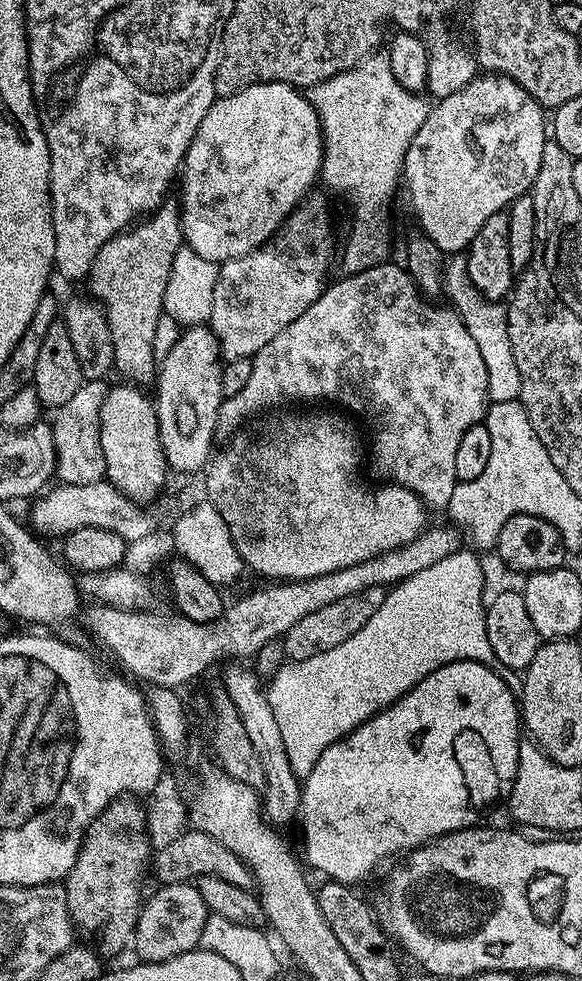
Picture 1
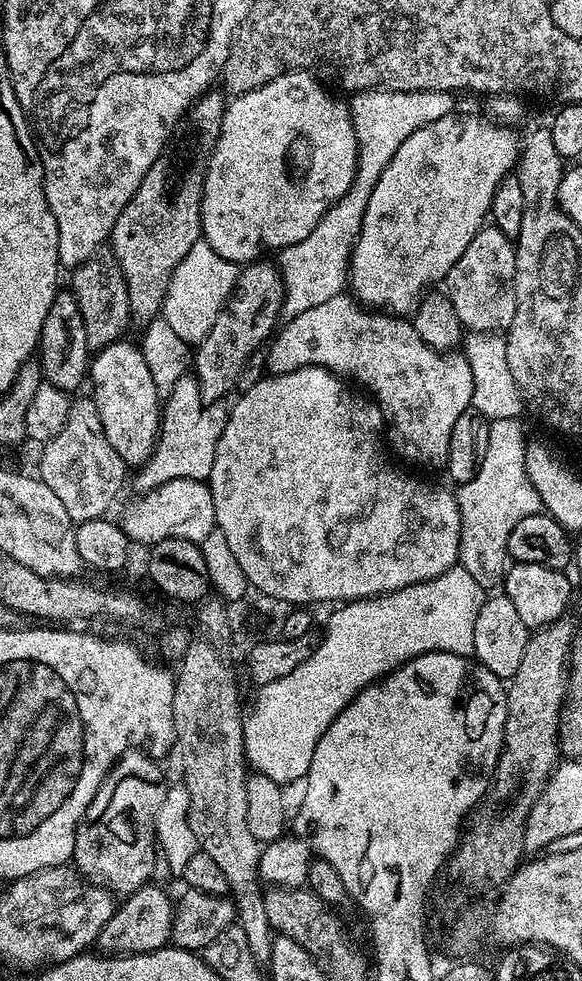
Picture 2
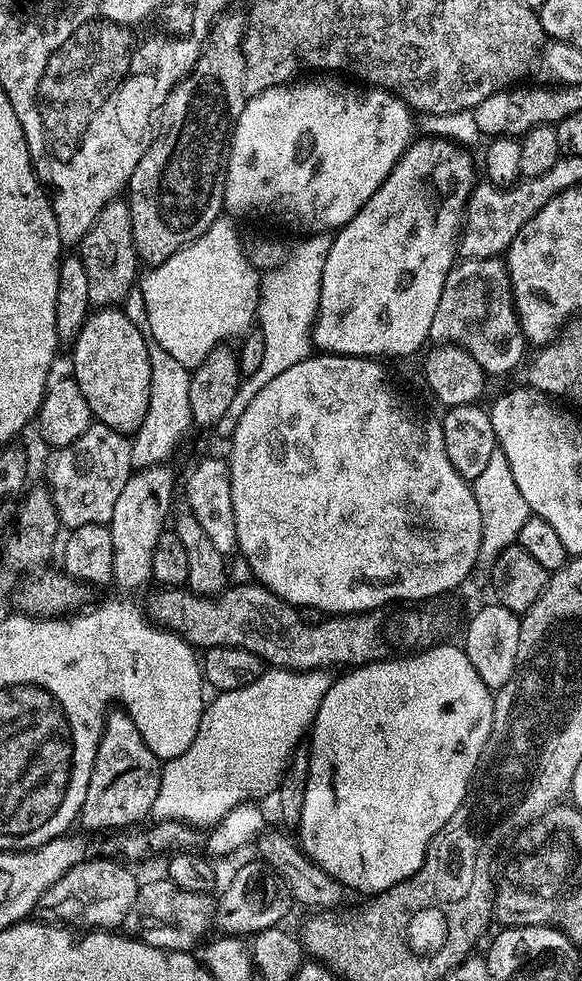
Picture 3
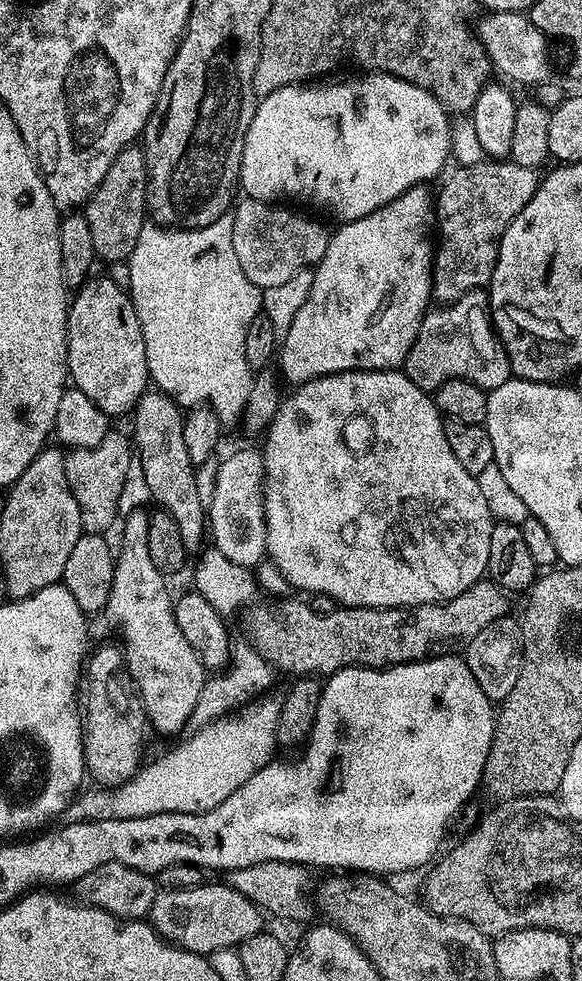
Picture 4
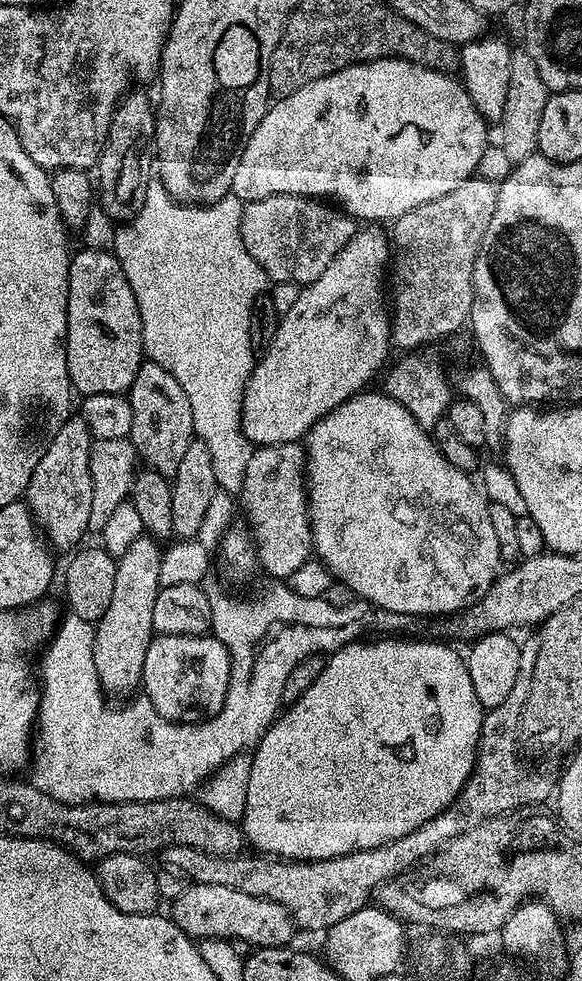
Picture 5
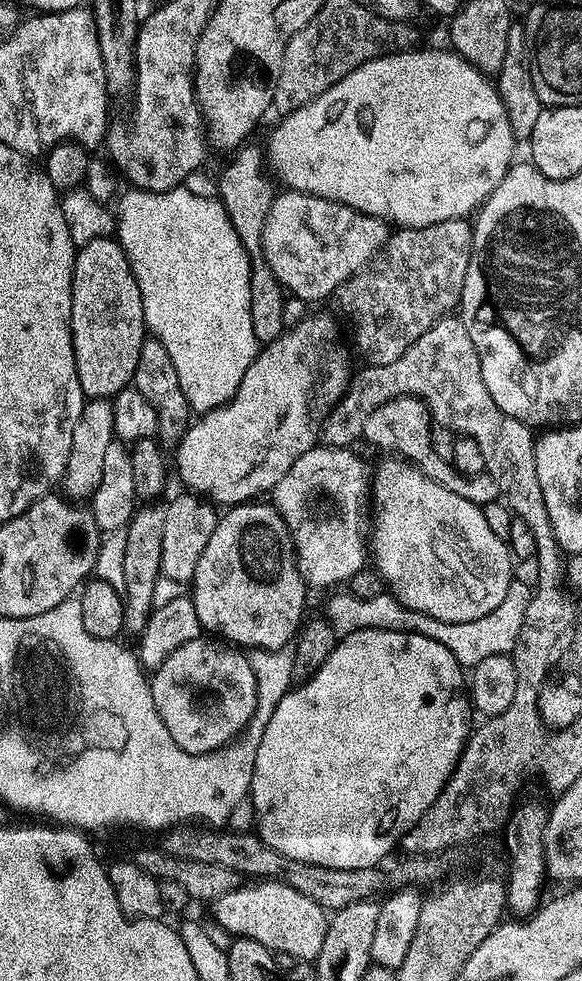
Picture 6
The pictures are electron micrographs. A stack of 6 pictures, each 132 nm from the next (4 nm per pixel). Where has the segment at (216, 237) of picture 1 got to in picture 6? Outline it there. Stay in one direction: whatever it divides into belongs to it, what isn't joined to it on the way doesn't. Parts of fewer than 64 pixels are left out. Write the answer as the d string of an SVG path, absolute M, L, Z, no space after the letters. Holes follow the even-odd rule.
M417 47L415 50L396 52L392 56L379 56L346 74L330 90L318 94L306 106L287 113L284 120L272 132L266 147L266 164L271 175L284 183L285 189L294 192L308 192L311 196L321 196L327 200L337 200L340 204L350 206L367 216L376 216L392 226L400 228L418 228L430 226L432 223L446 222L468 218L479 209L502 182L502 178L514 163L512 155L516 152L518 141L510 126L510 118L506 114L506 106L500 97L495 83L485 73L479 72L471 62L454 50L444 48Z

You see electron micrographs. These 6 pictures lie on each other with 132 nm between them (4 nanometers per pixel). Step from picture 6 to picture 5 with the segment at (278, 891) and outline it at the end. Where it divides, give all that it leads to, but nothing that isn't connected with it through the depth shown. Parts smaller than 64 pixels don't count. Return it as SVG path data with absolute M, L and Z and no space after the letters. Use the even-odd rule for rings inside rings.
M192 883L177 900L171 901L170 919L188 936L201 940L241 939L256 948L283 948L291 945L292 915L278 902L230 890L230 886Z

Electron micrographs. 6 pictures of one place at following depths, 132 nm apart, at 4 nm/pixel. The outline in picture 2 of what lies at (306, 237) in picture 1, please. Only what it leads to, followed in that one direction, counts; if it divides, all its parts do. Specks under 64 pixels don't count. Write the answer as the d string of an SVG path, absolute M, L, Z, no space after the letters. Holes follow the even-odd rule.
M260 258L239 269L232 296L218 318L214 318L214 326L210 326L206 338L194 348L194 375L204 401L223 401L223 396L235 389L246 358L261 351L265 341L277 331L276 319L281 319L283 307L284 283L275 263L267 264L264 258Z

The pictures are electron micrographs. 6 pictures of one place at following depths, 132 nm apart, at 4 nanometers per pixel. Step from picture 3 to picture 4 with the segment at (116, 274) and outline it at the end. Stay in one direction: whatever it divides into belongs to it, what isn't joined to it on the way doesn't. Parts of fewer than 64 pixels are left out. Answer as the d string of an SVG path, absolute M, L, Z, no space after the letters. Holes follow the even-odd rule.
M140 146L123 148L82 212L90 222L94 250L101 261L127 261L131 256L134 246L138 246L138 234L142 234L146 223L147 203L148 159L144 157L144 149Z

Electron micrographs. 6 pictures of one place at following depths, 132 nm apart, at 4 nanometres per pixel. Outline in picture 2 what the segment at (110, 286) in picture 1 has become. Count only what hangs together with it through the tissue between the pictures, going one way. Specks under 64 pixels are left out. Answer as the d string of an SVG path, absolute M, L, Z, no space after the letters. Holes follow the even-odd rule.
M209 90L192 103L172 133L171 143L154 166L150 166L146 178L142 178L142 186L138 186L134 198L130 198L126 210L114 222L110 252L116 257L122 278L126 278L133 325L148 325L163 313L166 290L178 262L190 254L194 242L202 239L204 175L220 137L225 107L226 96L220 90Z

